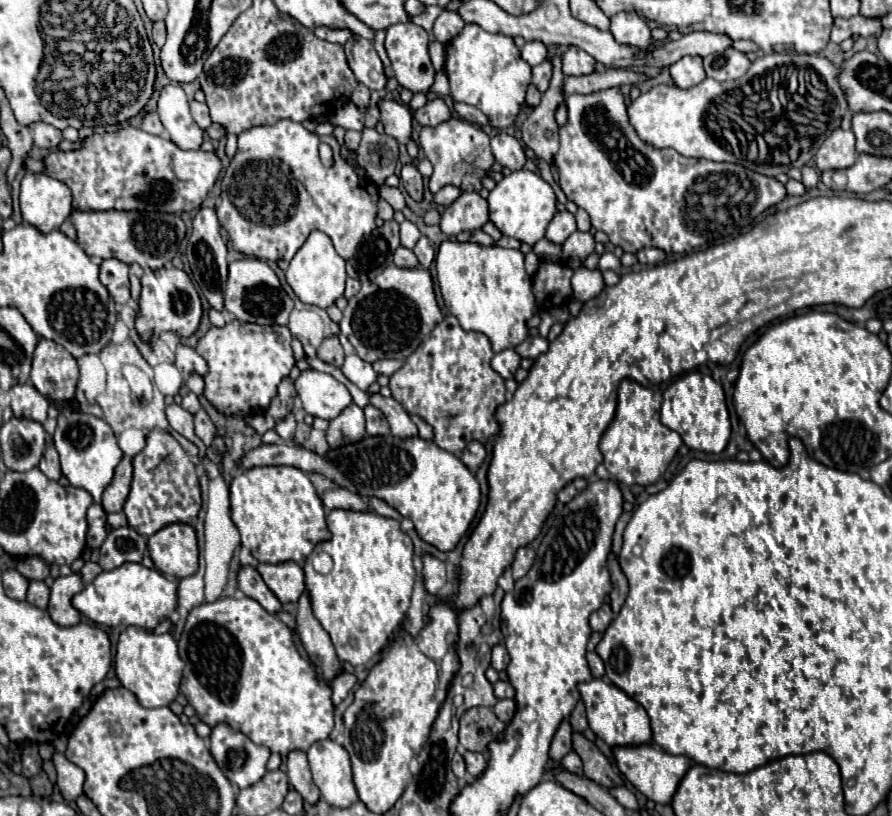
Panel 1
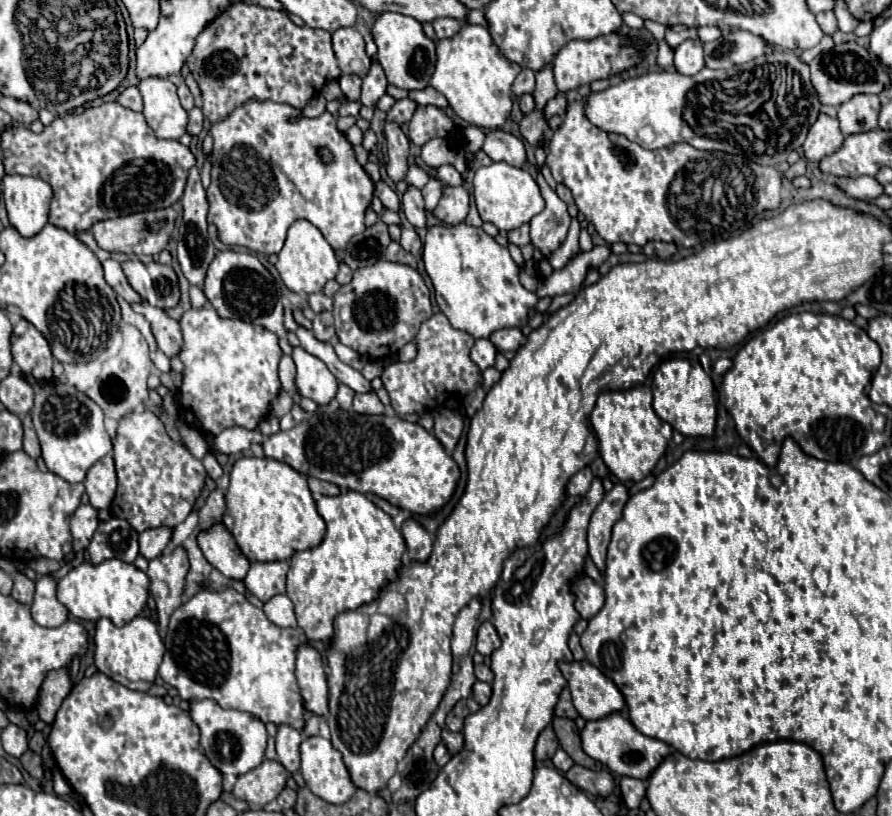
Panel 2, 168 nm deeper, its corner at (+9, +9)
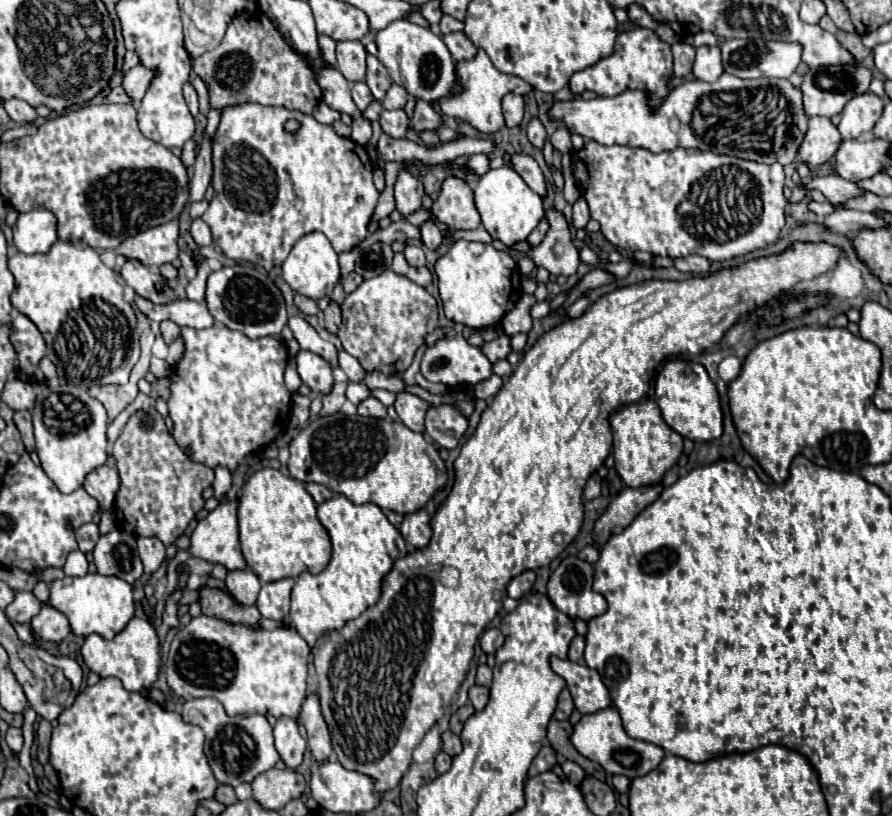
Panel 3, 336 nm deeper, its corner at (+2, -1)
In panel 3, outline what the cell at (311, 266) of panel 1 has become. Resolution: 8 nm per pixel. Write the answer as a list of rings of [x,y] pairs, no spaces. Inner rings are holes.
[[[310,232],[302,236],[292,252],[288,254],[284,266],[282,266],[282,278],[288,282],[288,286],[312,300],[320,300],[324,296],[332,296],[332,290],[340,278],[340,264],[338,264],[338,254],[334,252],[330,240],[322,232]]]

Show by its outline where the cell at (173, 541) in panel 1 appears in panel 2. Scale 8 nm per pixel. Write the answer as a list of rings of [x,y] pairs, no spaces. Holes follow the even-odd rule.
[[[159,526],[159,528],[145,530],[145,532],[139,534],[139,552],[147,560],[153,560],[153,558],[157,558],[165,552],[171,538],[173,538],[173,528],[169,528],[169,526]]]

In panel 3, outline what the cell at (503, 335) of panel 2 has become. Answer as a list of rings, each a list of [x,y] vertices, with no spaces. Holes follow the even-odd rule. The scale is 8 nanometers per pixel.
[[[504,334],[504,336],[500,336],[500,338],[496,338],[496,340],[492,340],[492,342],[484,342],[482,346],[480,346],[480,350],[484,352],[484,356],[494,364],[496,360],[500,360],[500,358],[506,358],[508,354],[510,354],[510,338]]]

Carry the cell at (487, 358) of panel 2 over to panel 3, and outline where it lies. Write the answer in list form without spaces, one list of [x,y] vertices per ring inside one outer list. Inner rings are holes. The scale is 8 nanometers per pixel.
[[[454,324],[456,338],[452,340],[438,340],[432,346],[428,346],[422,354],[422,362],[420,362],[420,372],[428,382],[442,382],[446,386],[456,386],[456,384],[478,384],[486,378],[492,376],[492,364],[486,360],[486,356],[482,354],[480,348],[470,346],[466,342],[466,338],[462,338],[462,334],[458,334],[458,328],[463,327]]]

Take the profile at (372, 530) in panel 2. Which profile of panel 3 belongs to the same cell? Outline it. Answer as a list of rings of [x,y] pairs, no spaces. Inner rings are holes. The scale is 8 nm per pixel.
[[[336,496],[318,506],[318,520],[332,540],[332,560],[316,576],[308,572],[298,576],[290,606],[290,622],[308,646],[314,646],[322,632],[338,630],[348,620],[358,618],[368,606],[374,606],[382,592],[382,578],[394,560],[408,554],[402,534],[376,504],[356,506],[346,496]]]

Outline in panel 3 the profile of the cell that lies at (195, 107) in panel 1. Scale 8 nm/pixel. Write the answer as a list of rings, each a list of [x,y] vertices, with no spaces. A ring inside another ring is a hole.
[[[190,82],[184,84],[184,98],[186,98],[186,104],[188,104],[192,116],[196,116],[198,114],[198,96],[196,96],[196,90]]]

